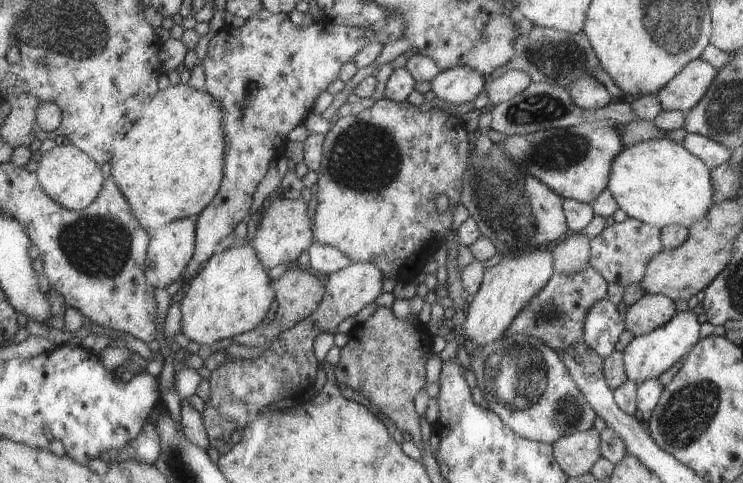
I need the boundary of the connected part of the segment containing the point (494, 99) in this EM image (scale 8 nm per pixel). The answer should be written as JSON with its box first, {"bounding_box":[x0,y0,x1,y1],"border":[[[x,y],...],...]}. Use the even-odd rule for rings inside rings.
{"bounding_box":[483,69,531,107],"border":[[[515,69],[500,74],[492,81],[485,81],[483,91],[488,98],[488,107],[513,98],[517,93],[523,92],[529,83],[531,83],[530,76]]]}

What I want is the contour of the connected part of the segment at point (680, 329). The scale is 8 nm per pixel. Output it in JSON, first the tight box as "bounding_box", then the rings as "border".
{"bounding_box":[622,310,699,385],"border":[[[691,310],[677,311],[669,321],[661,327],[654,328],[645,335],[634,336],[622,351],[622,363],[626,378],[636,385],[644,380],[656,378],[667,370],[675,361],[691,350],[691,344],[697,343],[699,324]]]}

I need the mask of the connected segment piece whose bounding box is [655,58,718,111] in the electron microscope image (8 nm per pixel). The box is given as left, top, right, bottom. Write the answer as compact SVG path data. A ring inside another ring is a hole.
M701 58L690 60L655 96L663 111L689 111L706 94L718 69Z

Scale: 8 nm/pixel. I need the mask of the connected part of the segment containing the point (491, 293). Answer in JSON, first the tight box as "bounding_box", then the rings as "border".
{"bounding_box":[461,249,553,346],"border":[[[531,249],[516,257],[504,257],[494,266],[484,269],[479,288],[466,306],[466,318],[461,326],[463,338],[482,346],[503,336],[522,306],[546,286],[553,274],[552,260],[551,249]]]}

